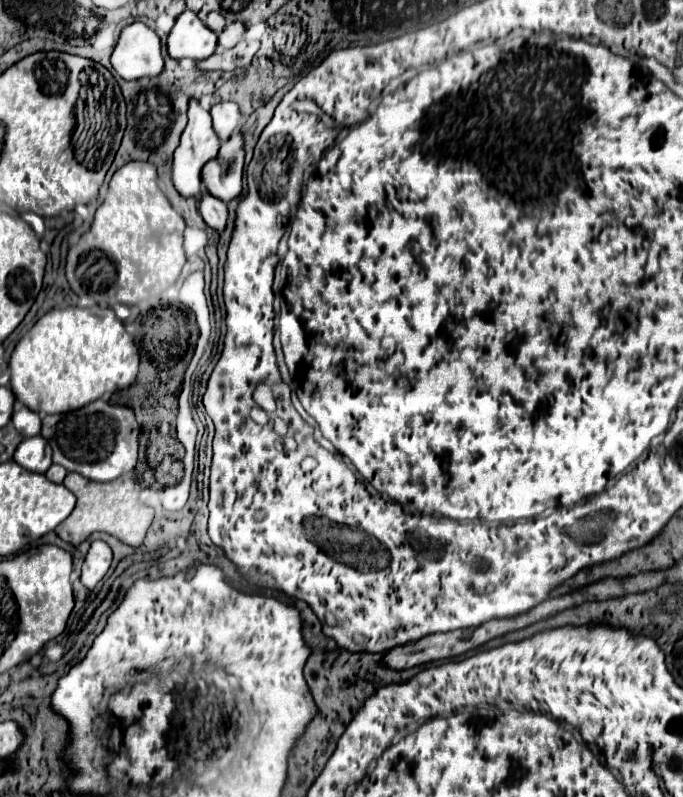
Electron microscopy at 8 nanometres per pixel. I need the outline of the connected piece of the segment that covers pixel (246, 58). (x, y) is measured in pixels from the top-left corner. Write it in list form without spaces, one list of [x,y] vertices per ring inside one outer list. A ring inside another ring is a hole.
[[[242,40],[238,46],[222,52],[222,54],[212,54],[210,58],[198,62],[198,66],[202,70],[236,70],[236,68],[246,68],[252,62],[259,47],[259,41]]]

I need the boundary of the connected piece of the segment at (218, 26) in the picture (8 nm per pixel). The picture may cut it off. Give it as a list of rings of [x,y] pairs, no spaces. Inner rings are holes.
[[[210,12],[208,14],[208,18],[206,18],[206,26],[210,28],[210,30],[214,30],[216,34],[220,34],[220,30],[224,30],[224,16],[222,14],[218,14],[218,12]]]

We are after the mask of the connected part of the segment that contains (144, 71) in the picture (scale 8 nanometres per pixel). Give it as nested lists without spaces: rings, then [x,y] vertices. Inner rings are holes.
[[[134,22],[122,30],[110,60],[124,80],[158,76],[164,72],[160,38],[142,22]]]

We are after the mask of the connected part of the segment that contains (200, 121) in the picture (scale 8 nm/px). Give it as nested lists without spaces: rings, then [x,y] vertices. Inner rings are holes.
[[[192,98],[190,106],[188,106],[188,124],[186,124],[186,128],[182,132],[180,146],[174,152],[174,174],[172,174],[172,180],[174,180],[176,190],[182,196],[198,196],[200,194],[200,190],[202,190],[200,170],[202,170],[204,162],[208,162],[210,158],[214,158],[218,154],[218,148],[220,148],[220,140],[218,140],[216,132],[212,130],[210,112],[204,110],[196,98]]]

